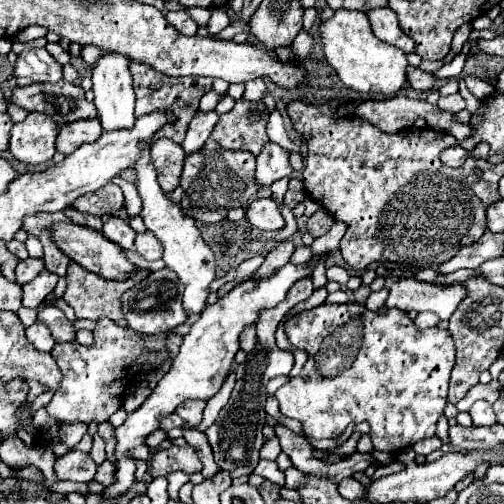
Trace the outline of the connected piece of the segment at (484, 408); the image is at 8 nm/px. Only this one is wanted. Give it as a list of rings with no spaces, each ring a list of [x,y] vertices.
[[[476,401],[476,403],[470,407],[468,413],[470,413],[474,425],[494,425],[494,423],[496,423],[494,409],[492,409],[492,405],[486,403],[486,401]]]

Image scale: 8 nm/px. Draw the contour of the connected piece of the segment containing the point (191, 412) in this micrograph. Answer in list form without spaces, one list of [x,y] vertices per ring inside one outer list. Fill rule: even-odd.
[[[194,399],[194,401],[184,401],[184,405],[180,405],[180,409],[176,409],[174,413],[180,415],[186,423],[190,423],[192,427],[196,427],[202,421],[202,411],[204,411],[206,401]]]

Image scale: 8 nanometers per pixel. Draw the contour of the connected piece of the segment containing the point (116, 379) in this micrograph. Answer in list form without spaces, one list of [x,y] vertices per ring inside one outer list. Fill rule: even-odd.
[[[106,317],[96,323],[94,339],[96,343],[92,347],[84,347],[80,343],[56,343],[50,351],[58,369],[62,371],[62,383],[46,409],[58,423],[108,421],[108,417],[122,407],[126,389],[126,383],[122,379],[126,379],[126,375],[154,371],[168,359],[166,335],[160,337],[160,345],[156,349],[150,349],[148,341],[152,337],[140,337],[140,333],[128,327],[120,327]]]

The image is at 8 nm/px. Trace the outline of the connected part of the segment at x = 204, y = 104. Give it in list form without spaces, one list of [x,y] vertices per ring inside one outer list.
[[[208,91],[202,99],[200,99],[200,111],[212,111],[216,105],[218,105],[218,101],[224,97],[226,93],[216,93],[216,91]]]

